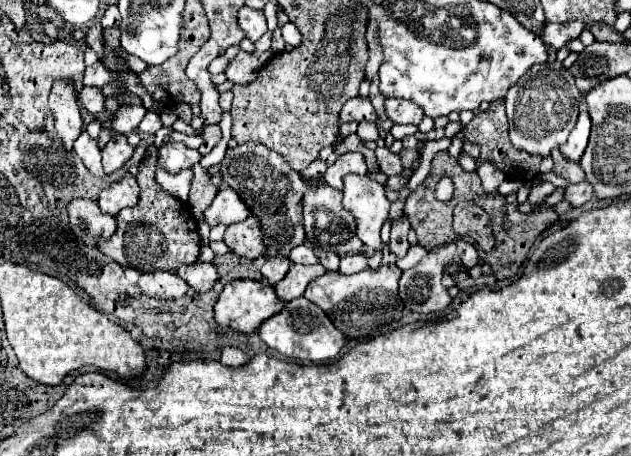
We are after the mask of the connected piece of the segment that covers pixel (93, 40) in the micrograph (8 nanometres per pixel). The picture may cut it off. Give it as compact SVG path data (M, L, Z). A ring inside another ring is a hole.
M98 22L88 30L86 42L88 42L88 46L92 46L98 60L104 60L104 28Z

